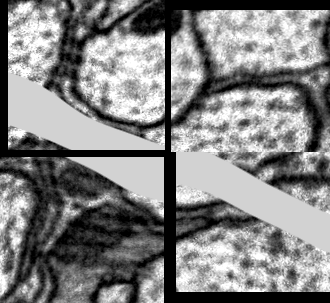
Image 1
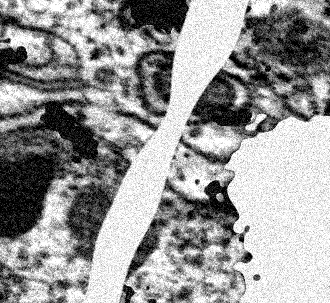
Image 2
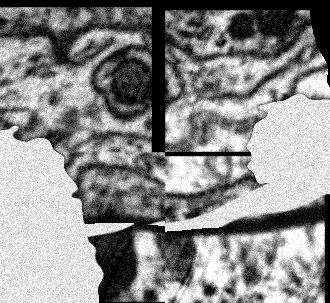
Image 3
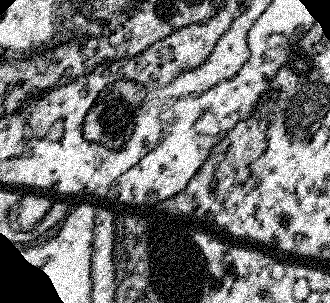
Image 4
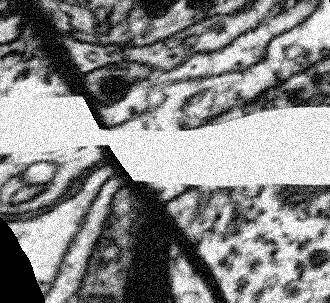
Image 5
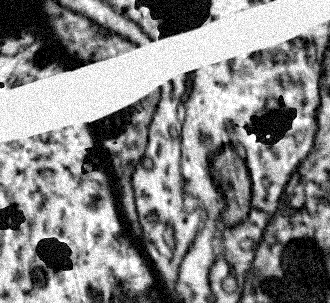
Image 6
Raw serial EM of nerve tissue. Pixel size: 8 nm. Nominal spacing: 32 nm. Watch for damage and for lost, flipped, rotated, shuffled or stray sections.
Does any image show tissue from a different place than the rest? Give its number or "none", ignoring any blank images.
1

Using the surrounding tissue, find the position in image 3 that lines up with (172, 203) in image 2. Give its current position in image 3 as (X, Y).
(177, 210)

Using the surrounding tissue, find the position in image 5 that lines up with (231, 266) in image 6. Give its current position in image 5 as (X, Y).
(198, 36)

